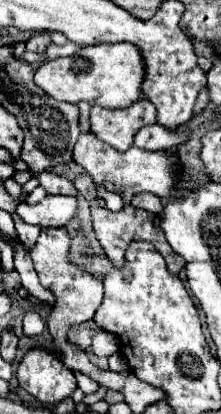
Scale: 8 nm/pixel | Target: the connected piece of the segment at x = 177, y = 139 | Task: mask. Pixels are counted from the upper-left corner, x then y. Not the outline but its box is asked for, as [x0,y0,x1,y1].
[134,125,190,151]

